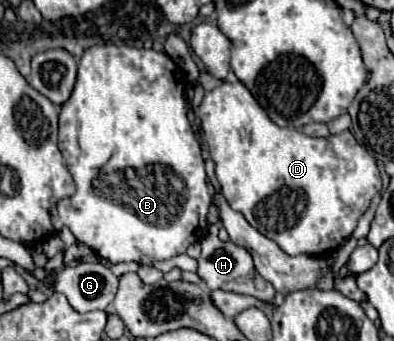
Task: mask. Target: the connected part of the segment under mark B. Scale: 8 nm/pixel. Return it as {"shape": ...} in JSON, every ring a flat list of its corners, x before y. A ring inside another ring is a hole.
{"shape":[[101,44,101,46,91,46,83,52,81,62,79,62,79,72,77,72,77,84,71,94,71,100,63,104,61,114,59,114,59,148,63,152,65,164,77,184,77,192,71,198,65,198,57,204,57,216,59,220,73,232,77,242,87,244,93,248,103,260,117,264,117,262,139,262,139,264,151,264,157,260,169,260,177,254,183,254,191,244,199,242,203,234,207,232,207,212,211,206,211,194,207,188,207,176,205,176,205,162,201,158,199,144,193,136,191,124,187,120,185,112,185,74,183,70,163,52,155,50,145,50,145,48,133,48,133,46,115,46,115,44],[175,174,181,180,181,190,177,192,169,184,169,176]]}

